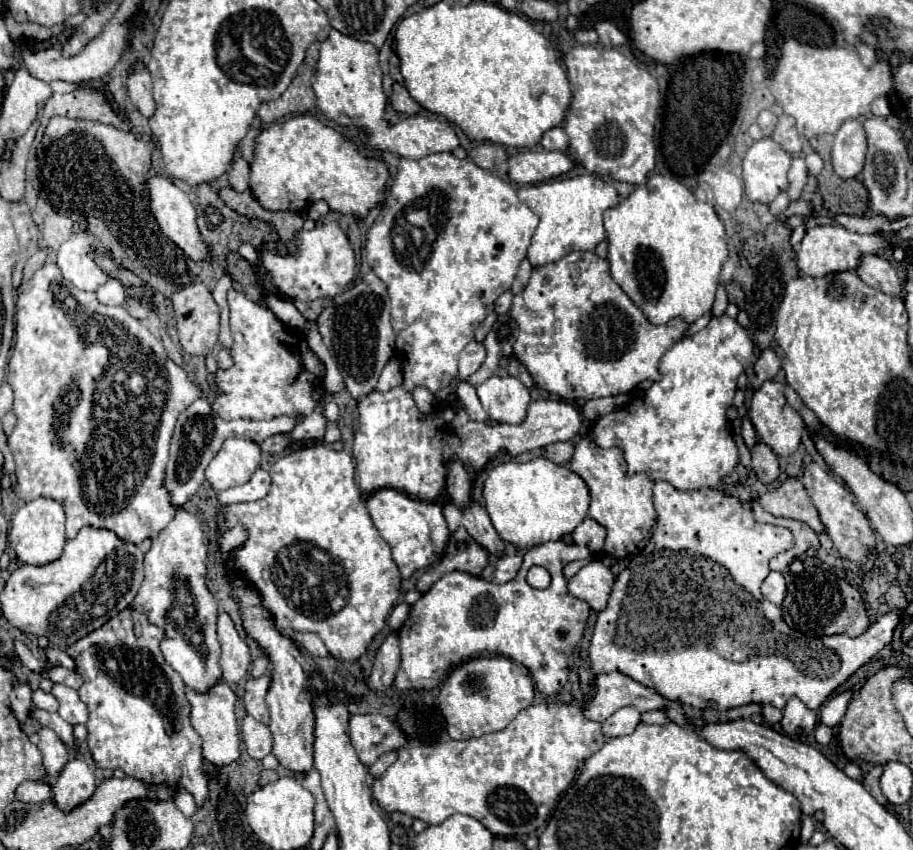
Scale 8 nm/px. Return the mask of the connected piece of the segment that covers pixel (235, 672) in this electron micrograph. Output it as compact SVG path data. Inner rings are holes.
M224 611L218 617L218 641L222 645L222 655L220 655L222 677L228 685L232 685L248 675L252 659L244 637L236 631L232 619Z

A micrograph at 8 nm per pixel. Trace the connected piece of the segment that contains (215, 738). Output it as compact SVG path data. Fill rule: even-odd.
M220 679L206 693L194 693L190 687L186 687L186 697L192 707L190 711L192 727L204 741L202 745L204 757L214 765L228 765L236 761L240 755L240 733L238 733L238 721L235 715L237 697L234 691Z

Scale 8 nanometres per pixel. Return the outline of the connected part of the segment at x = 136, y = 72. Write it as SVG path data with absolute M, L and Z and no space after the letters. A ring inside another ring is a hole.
M134 65L130 69L130 77L126 79L128 85L128 95L134 103L134 107L144 115L152 117L154 115L154 99L152 99L152 77L146 65Z

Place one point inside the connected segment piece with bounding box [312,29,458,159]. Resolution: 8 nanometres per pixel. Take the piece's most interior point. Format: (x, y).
(348, 84)

